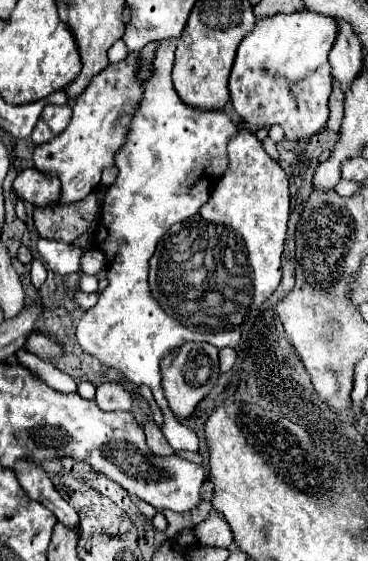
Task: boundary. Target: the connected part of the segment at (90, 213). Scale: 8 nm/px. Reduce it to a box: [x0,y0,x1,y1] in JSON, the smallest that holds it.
[33,193,99,243]

